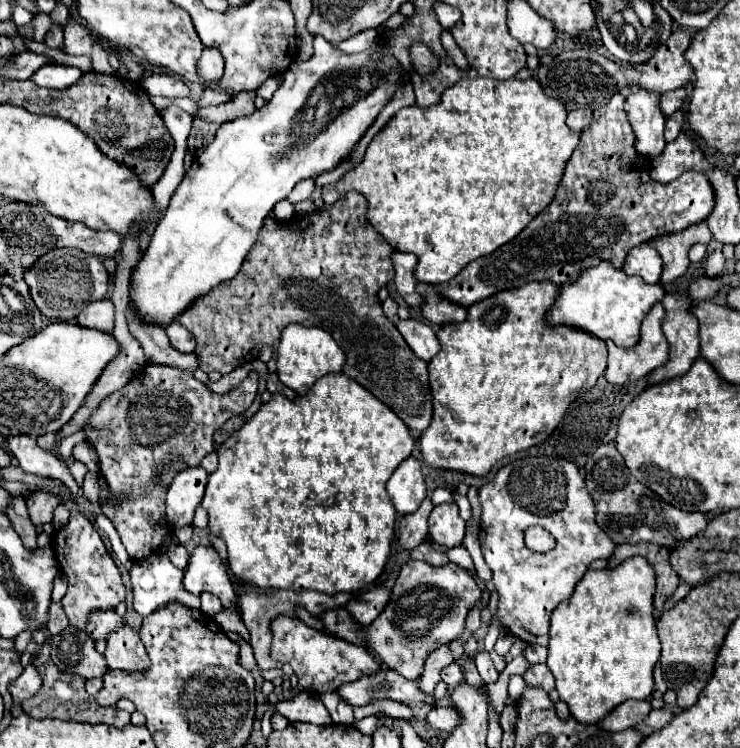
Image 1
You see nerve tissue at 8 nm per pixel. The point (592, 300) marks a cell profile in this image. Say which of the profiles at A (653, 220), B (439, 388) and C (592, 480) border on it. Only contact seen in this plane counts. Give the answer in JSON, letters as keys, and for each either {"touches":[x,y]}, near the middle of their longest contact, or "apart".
{"A":{"touches":[593,267]},"B":{"touches":[567,324]},"C":"apart"}

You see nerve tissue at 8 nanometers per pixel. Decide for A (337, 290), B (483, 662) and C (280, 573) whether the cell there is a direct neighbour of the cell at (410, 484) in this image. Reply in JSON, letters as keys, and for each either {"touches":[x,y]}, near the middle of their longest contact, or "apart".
{"A":"apart","B":"apart","C":{"touches":[387,482]}}

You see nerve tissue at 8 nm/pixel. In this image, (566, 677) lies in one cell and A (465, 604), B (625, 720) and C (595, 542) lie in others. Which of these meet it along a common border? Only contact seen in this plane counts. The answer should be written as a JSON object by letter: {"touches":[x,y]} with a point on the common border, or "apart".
{"A":"apart","B":{"touches":[620,705]},"C":{"touches":[559,604]}}

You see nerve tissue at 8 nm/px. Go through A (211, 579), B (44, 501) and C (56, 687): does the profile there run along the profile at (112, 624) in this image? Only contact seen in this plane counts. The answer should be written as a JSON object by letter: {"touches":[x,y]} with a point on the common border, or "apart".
{"A":"apart","B":"apart","C":"apart"}

